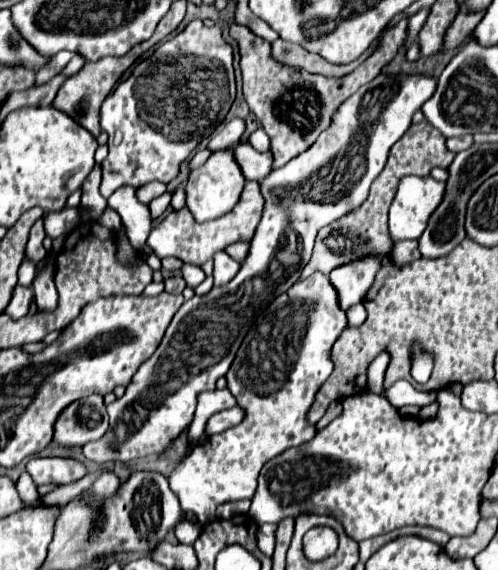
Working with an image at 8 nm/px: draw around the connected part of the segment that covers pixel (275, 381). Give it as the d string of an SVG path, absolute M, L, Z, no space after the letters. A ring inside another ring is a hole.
M319 271L271 301L257 327L251 327L243 339L231 373L227 373L227 389L235 393L237 403L247 411L245 419L195 447L169 477L169 485L185 513L193 513L205 525L215 519L219 503L251 499L263 463L317 433L305 415L319 385L331 375L329 349L345 327L347 319L339 307L337 289Z

